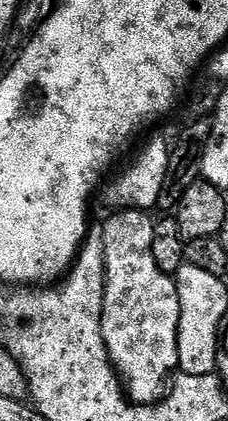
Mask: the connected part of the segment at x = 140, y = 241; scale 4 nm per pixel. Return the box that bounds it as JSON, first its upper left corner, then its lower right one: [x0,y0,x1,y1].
[103,210,180,405]

